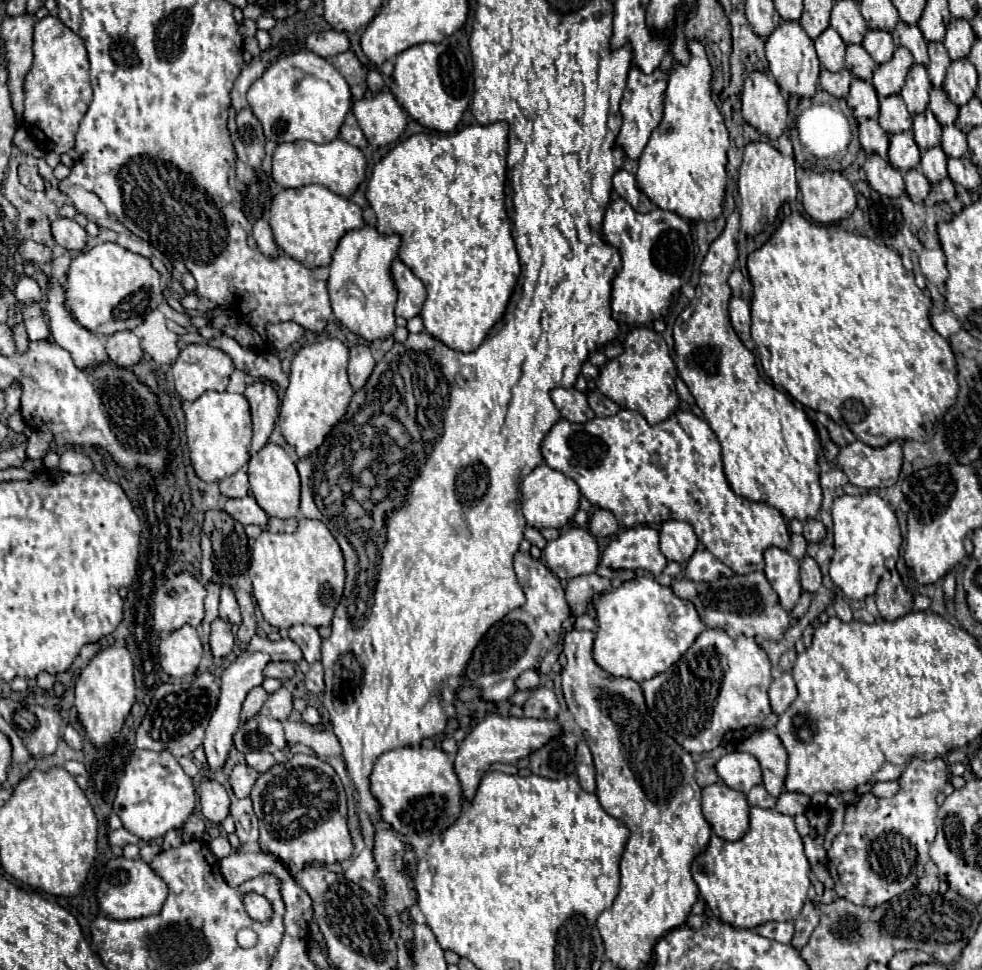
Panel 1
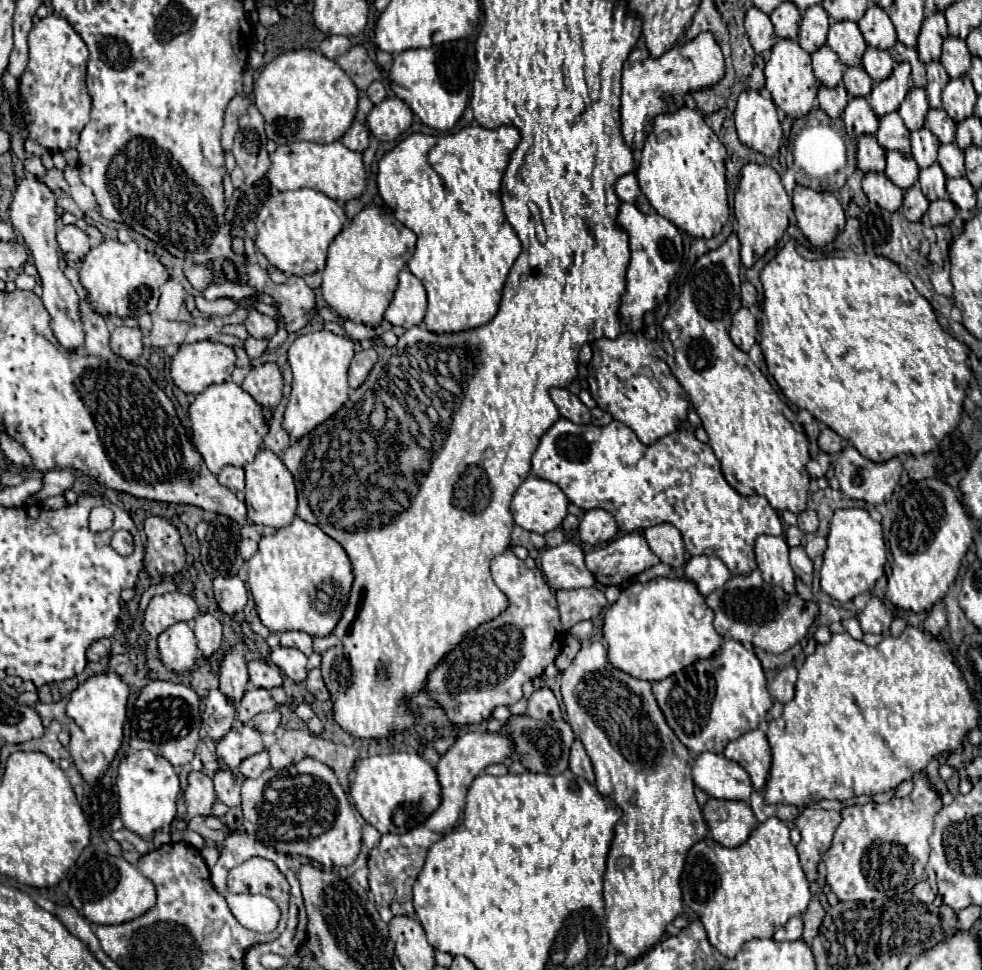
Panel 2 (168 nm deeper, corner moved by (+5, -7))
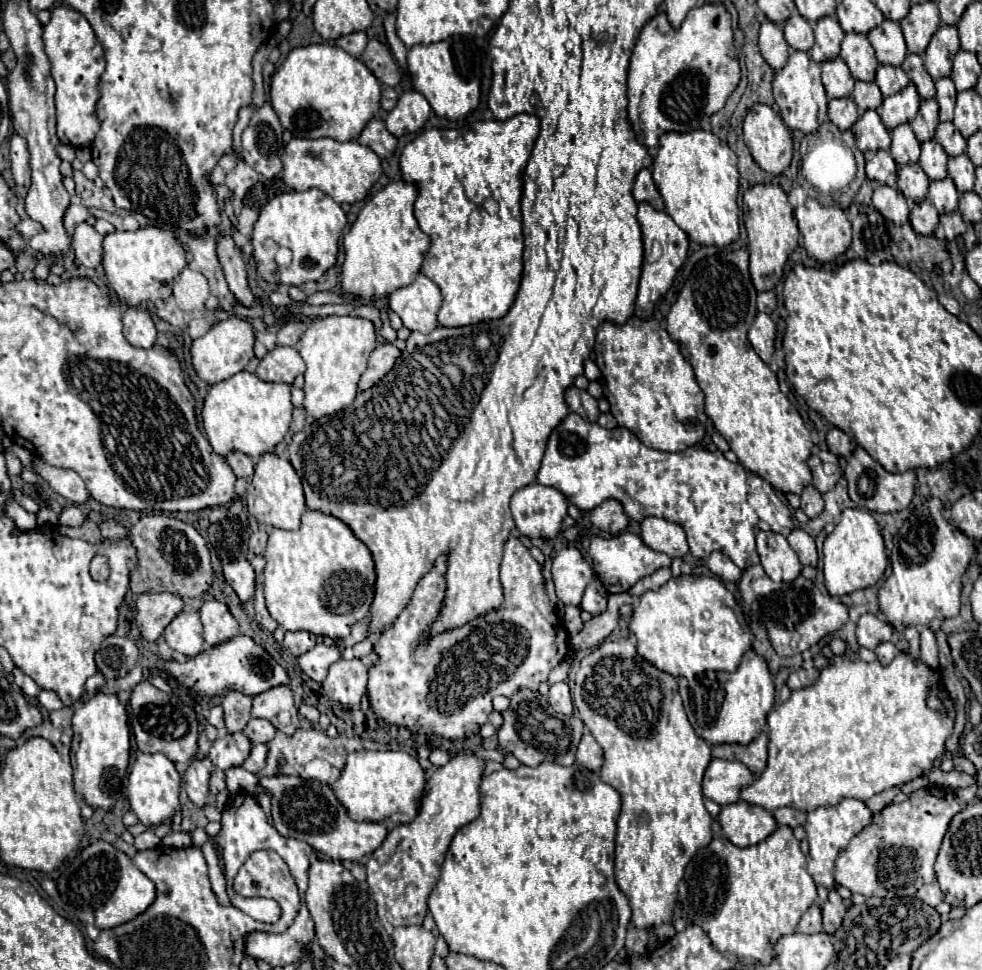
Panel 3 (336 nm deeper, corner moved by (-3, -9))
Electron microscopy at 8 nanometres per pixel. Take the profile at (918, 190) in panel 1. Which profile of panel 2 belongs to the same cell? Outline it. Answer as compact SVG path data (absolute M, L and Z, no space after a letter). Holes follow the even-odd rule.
M915 183L913 187L909 187L905 191L905 199L903 199L903 205L901 205L901 213L909 219L909 221L919 221L923 217L923 213L927 211L929 207L929 201L927 197L923 195L919 183Z

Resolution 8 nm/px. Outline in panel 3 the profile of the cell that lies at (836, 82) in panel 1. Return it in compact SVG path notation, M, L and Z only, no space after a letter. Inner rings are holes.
M851 97L829 101L829 119L839 127L839 131L849 131L859 115L861 113Z

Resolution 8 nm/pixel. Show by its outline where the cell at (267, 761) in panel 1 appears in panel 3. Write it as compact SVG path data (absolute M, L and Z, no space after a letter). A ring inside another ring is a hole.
M253 745L249 757L245 759L245 763L241 765L243 769L251 771L251 773L259 773L265 767L265 757L267 757L267 745Z

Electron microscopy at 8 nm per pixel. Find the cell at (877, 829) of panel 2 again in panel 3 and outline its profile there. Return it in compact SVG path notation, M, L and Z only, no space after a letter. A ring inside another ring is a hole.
M933 785L911 793L911 797L905 803L887 805L875 817L875 823L863 829L859 835L855 835L849 847L841 851L837 859L837 869L835 869L837 883L847 887L851 893L861 893L865 897L913 897L921 885L935 881L933 863L935 863L937 851L947 833L949 821L959 811L961 811L961 805L955 801L955 795L951 789L933 787Z

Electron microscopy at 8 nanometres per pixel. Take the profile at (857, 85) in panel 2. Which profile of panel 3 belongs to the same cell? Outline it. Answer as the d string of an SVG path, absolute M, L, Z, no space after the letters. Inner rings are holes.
M865 81L855 83L855 91L851 97L853 97L853 101L857 101L857 107L861 109L861 113L865 109L877 109L883 101L879 87L875 83L865 83Z

